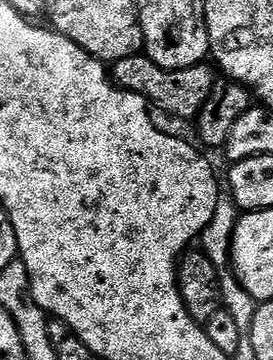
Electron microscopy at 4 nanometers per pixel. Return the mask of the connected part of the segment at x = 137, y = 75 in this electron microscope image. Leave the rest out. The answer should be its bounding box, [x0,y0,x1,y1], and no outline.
[110,56,218,120]

